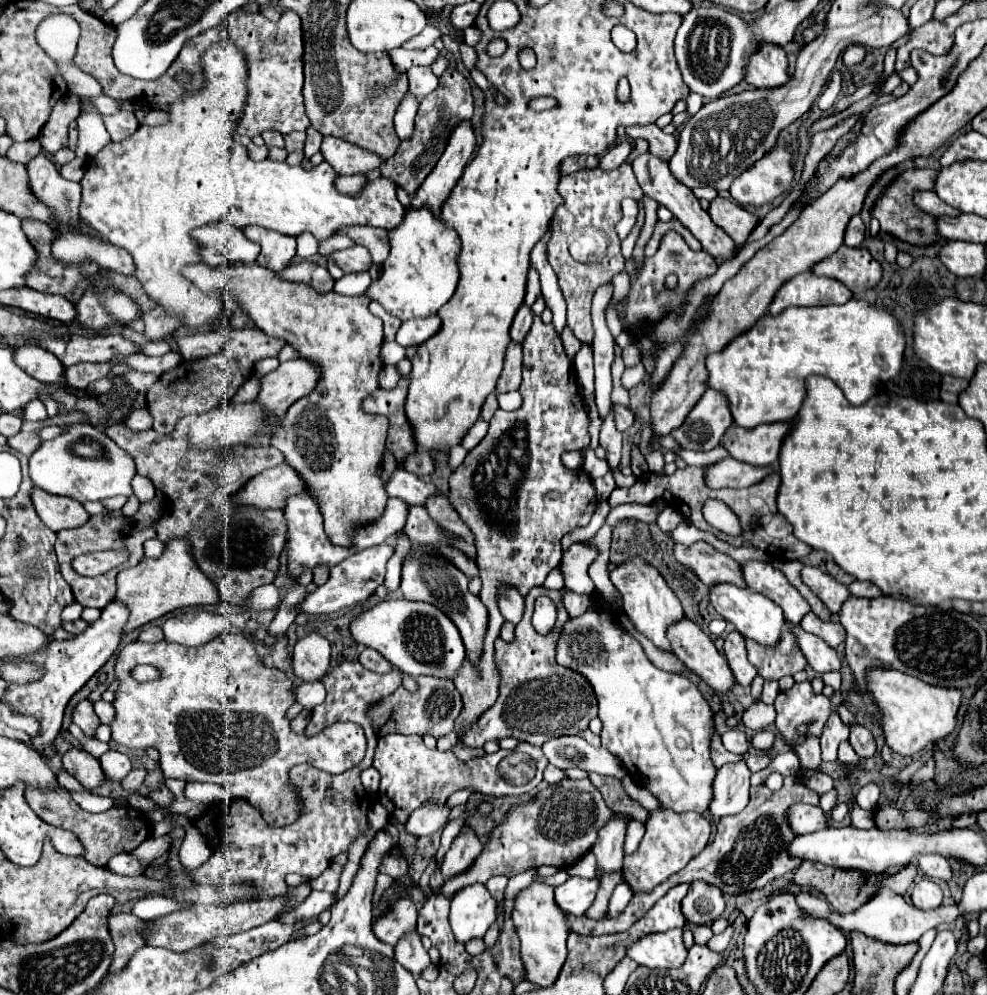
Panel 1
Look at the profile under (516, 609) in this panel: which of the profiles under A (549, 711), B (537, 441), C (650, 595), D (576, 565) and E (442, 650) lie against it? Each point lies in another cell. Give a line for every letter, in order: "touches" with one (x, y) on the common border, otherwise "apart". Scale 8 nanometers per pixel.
A: touches (522, 612)
B: touches (497, 596)
C: apart
D: apart
E: apart

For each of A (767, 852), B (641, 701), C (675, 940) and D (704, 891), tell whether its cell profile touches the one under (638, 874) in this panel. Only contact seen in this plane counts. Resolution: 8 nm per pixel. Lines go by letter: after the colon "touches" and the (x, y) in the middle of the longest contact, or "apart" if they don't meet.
A: touches (673, 873)
B: touches (682, 812)
C: apart
D: apart

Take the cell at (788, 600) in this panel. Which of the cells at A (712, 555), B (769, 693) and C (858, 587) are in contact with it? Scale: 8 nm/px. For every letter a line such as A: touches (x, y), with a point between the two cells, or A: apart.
A: touches (743, 575)
B: apart
C: apart

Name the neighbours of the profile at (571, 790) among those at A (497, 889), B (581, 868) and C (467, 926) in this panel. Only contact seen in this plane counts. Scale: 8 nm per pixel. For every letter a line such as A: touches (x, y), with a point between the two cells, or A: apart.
A: touches (495, 875)
B: touches (578, 860)
C: touches (466, 886)

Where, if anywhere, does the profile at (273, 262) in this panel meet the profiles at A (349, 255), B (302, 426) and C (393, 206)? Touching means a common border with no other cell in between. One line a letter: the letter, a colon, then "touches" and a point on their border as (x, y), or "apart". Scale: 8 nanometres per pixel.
A: apart
B: touches (265, 267)
C: touches (269, 228)

